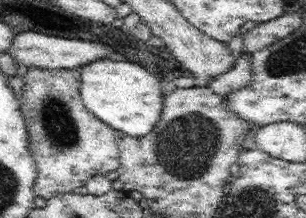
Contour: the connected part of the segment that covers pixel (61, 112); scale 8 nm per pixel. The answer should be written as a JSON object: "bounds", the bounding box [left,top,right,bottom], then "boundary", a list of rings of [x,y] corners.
{"bounds":[18,67,120,200],"boundary":[[[29,67],[22,77],[24,81],[21,95],[18,97],[23,109],[23,119],[27,121],[29,131],[29,149],[36,161],[37,178],[33,185],[39,197],[49,200],[57,194],[71,193],[77,187],[83,187],[94,176],[107,176],[120,165],[120,152],[116,142],[115,130],[92,114],[80,98],[80,76],[78,69],[40,69]]]}

